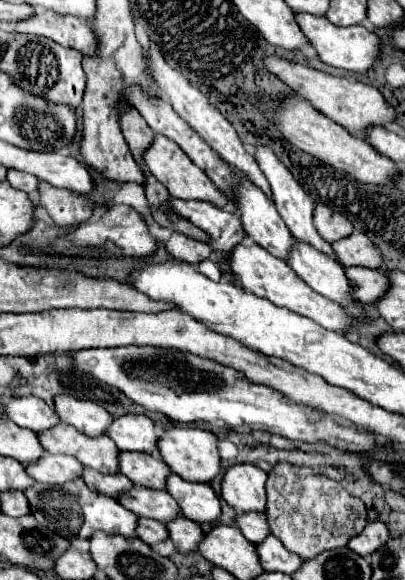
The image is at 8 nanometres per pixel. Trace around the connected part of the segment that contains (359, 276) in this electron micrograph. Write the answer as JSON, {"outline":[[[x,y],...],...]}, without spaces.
{"outline":[[[351,266],[351,268],[345,268],[345,276],[349,278],[353,286],[353,298],[359,302],[367,302],[367,304],[375,304],[389,286],[381,270]]]}

